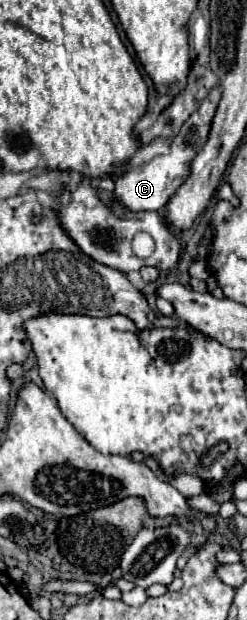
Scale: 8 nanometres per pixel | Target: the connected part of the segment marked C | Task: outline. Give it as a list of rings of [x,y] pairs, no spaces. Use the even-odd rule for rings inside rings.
[[[215,87],[205,97],[201,107],[183,123],[181,131],[173,139],[171,151],[167,155],[159,155],[151,163],[147,163],[145,167],[131,169],[127,175],[123,175],[115,181],[115,197],[127,209],[131,209],[131,211],[157,211],[157,209],[163,209],[167,205],[167,201],[171,199],[171,195],[189,179],[189,163],[193,161],[193,157],[205,145],[205,139],[209,135],[211,121],[213,121],[213,115],[217,111],[219,99],[221,99],[221,87]]]

